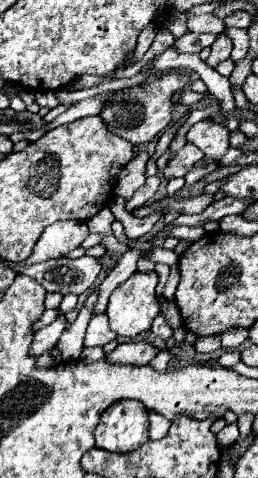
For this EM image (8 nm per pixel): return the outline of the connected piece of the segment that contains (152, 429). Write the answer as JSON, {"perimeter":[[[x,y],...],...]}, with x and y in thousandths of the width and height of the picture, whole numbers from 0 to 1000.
{"perimeter":[[[585,862],[578,866],[578,912],[585,912],[585,921],[616,921],[616,916],[632,916],[640,908],[647,908],[647,900],[655,900],[655,891],[663,891],[663,883],[647,883],[624,866],[609,866],[609,862]]]}

